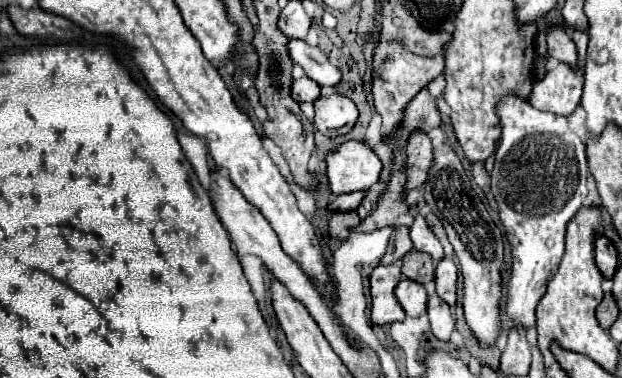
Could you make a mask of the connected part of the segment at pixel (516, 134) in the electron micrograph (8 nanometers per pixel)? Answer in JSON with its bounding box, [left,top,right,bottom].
[491,96,587,328]

